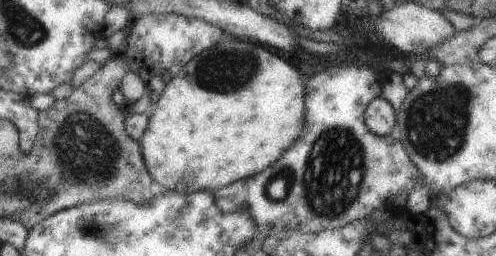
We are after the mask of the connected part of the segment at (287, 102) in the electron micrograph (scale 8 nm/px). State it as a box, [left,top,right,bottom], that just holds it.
[139,36,305,193]

